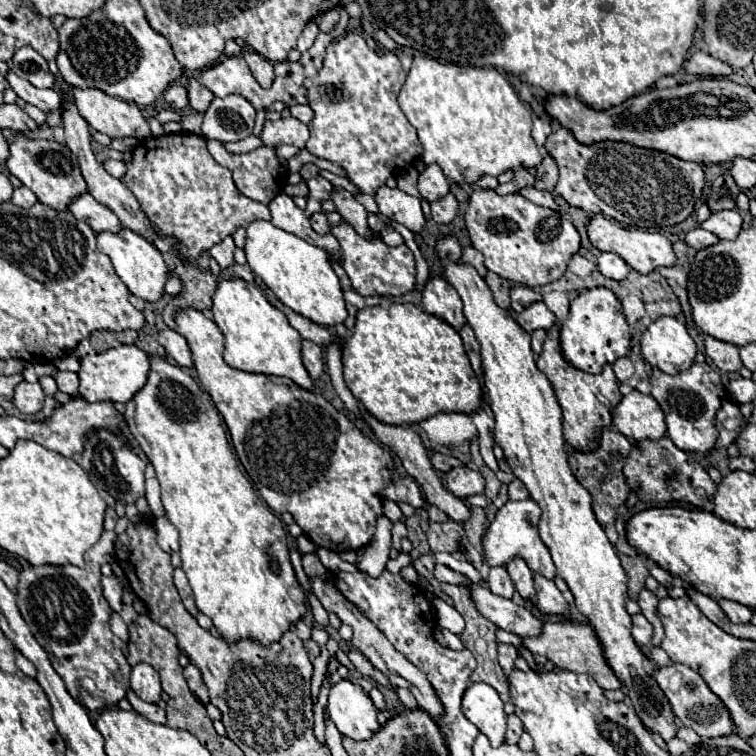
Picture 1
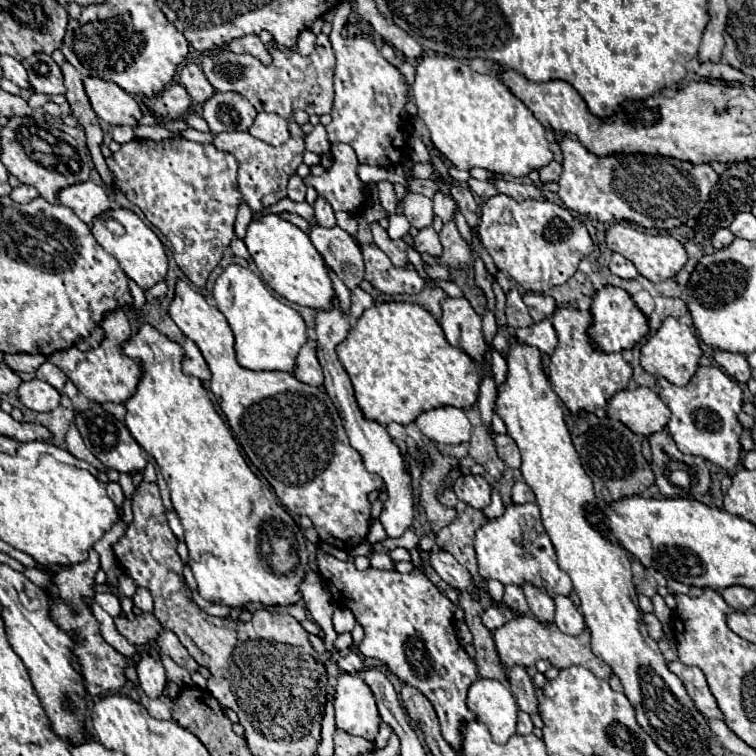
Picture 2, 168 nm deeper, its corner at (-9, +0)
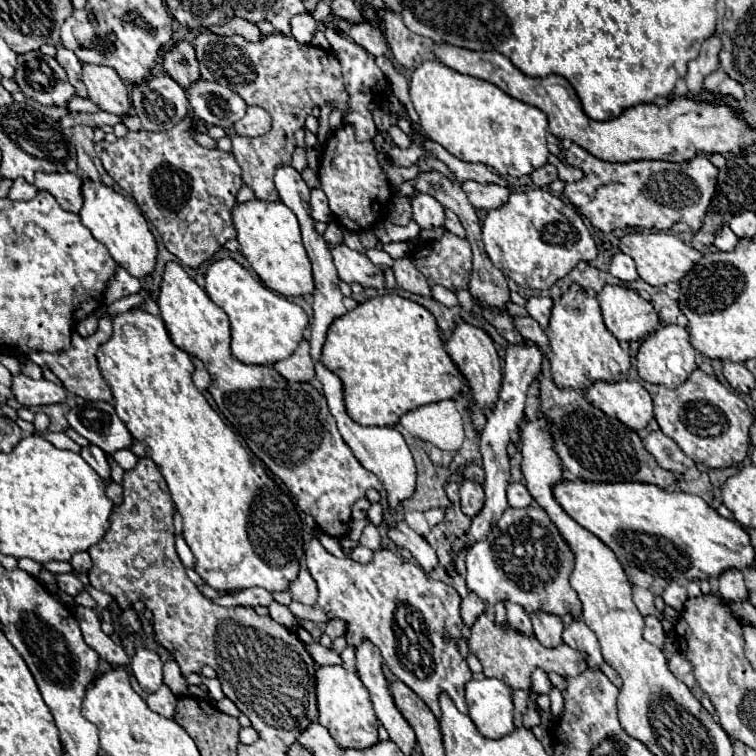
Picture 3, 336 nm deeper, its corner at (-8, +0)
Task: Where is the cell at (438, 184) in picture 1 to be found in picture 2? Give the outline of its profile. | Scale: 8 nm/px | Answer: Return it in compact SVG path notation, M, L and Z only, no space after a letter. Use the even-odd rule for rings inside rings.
M442 191L436 193L434 197L434 213L446 223L446 221L452 221L454 219L454 199L450 195L444 195Z

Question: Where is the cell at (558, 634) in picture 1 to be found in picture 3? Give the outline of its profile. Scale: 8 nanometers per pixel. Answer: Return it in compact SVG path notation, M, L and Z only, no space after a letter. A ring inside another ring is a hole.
M491 607L471 627L469 651L477 655L477 659L483 665L483 673L487 677L501 679L505 685L509 685L513 689L529 689L529 673L533 673L537 667L541 667L547 673L555 671L563 677L567 677L567 675L575 677L587 669L587 655L583 651L577 651L577 649L569 647L567 643L561 643L557 647L545 647L533 635L521 633L513 627L497 625L495 611Z

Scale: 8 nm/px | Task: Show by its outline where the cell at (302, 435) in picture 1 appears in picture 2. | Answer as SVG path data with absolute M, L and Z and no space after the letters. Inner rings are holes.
M184 279L176 281L176 291L172 303L168 305L168 315L180 327L180 331L188 339L192 339L202 351L212 371L210 391L218 395L220 409L224 411L242 449L246 451L252 465L262 473L262 477L274 487L274 493L280 499L280 503L290 513L308 515L322 543L328 543L344 551L350 551L352 547L360 545L366 539L368 525L372 521L368 493L374 489L382 489L384 483L376 473L366 471L360 453L350 447L340 415L332 405L330 397L320 387L304 385L298 379L294 379L290 373L250 371L240 367L234 357L234 349L232 349L234 335L226 317L214 305L208 305L204 295L194 291Z

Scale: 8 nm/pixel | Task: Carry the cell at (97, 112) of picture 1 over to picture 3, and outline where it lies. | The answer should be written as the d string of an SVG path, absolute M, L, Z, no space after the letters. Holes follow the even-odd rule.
M83 65L83 83L87 85L89 99L107 113L127 115L131 109L129 93L121 77L111 67Z

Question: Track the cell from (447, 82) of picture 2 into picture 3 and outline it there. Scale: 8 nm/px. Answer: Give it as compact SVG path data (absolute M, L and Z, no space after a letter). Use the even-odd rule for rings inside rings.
M423 61L411 75L409 93L421 129L457 159L483 163L511 177L529 175L547 163L545 113L509 97L493 83L457 73L439 61Z

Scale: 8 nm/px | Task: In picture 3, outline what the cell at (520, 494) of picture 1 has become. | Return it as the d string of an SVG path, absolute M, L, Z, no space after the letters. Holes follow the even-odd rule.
M509 483L507 487L507 501L511 507L519 509L519 507L529 507L531 505L531 495L527 491L527 487L523 483Z

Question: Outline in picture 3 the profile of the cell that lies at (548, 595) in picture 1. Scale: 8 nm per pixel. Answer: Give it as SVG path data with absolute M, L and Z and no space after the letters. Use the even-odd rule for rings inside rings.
M573 621L571 625L567 625L563 629L563 641L567 645L571 645L573 649L579 649L583 653L587 653L587 663L589 663L589 669L599 669L601 663L603 663L603 657L601 657L601 651L599 651L599 643L597 643L597 637L595 633L581 621Z

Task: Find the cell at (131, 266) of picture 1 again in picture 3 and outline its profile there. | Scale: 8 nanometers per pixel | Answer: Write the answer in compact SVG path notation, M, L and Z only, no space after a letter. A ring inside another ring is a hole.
M95 181L83 183L83 199L85 203L79 217L83 225L93 233L93 237L109 249L111 257L137 279L153 273L157 263L157 243L153 233L149 231L149 223L137 209L137 205L121 193L115 193L107 185Z

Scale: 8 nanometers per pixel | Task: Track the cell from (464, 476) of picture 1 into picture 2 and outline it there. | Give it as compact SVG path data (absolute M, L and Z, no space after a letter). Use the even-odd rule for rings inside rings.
M462 475L454 483L454 493L466 505L474 509L484 509L490 501L490 483L480 475Z

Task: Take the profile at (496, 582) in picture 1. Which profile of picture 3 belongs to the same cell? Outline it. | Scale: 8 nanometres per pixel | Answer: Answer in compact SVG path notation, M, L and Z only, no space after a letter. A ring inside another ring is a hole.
M505 601L505 609L507 609L507 621L513 629L517 631L523 631L527 635L533 635L533 627L531 627L531 619L527 615L527 611L517 605L517 603L511 603L511 601Z

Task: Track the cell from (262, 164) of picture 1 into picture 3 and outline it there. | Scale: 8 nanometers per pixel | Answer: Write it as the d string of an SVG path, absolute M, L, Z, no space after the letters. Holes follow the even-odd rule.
M203 31L195 37L193 47L201 65L201 77L215 81L239 93L247 105L263 107L273 117L269 133L255 138L230 137L232 153L241 167L241 179L253 189L259 201L275 203L279 193L273 183L275 169L291 165L295 143L295 131L303 127L305 117L311 115L313 107L333 103L337 109L347 109L347 93L341 79L339 61L325 49L315 45L301 45L293 37L279 33L267 35L257 43L243 41L243 37L219 37L211 31Z

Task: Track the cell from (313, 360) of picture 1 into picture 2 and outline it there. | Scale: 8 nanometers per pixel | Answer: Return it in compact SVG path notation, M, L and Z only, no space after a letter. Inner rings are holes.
M310 339L304 343L304 347L296 357L296 369L292 371L292 375L302 383L322 385L324 377L322 377L322 367L316 359L316 341Z

